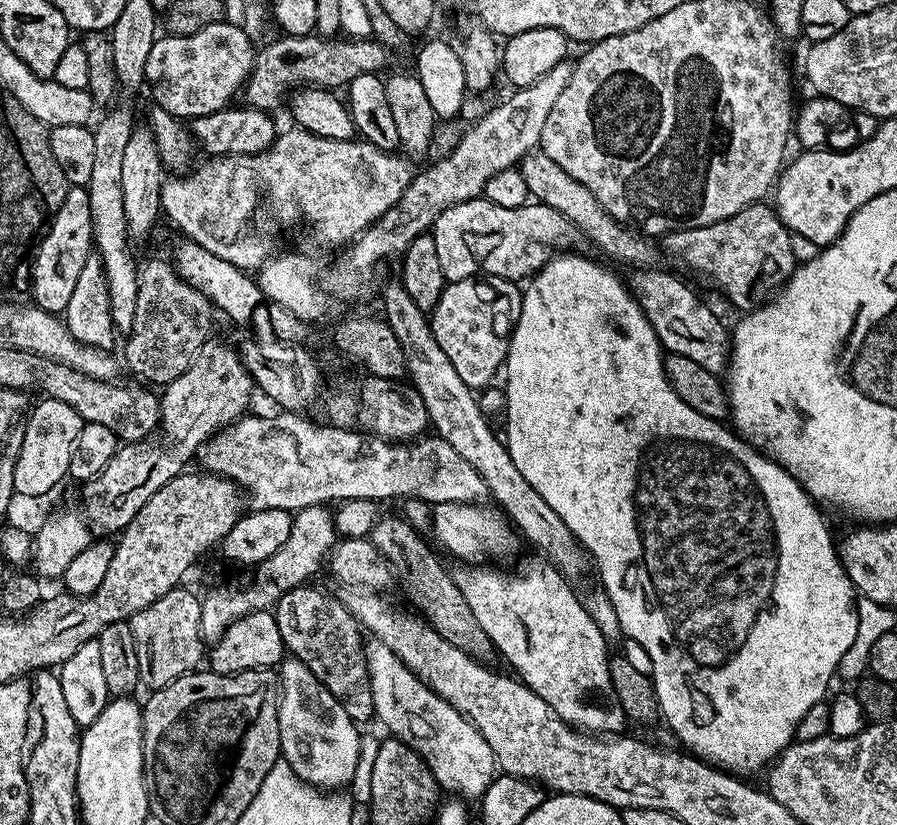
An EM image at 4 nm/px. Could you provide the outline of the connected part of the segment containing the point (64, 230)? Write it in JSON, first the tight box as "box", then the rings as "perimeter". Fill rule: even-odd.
{"box":[30,187,94,314],"perimeter":[[[69,187],[66,198],[58,206],[58,210],[51,213],[48,226],[44,241],[34,248],[34,255],[30,260],[31,303],[47,312],[63,314],[66,306],[70,306],[74,285],[78,283],[78,273],[94,248],[92,211],[87,187]]]}

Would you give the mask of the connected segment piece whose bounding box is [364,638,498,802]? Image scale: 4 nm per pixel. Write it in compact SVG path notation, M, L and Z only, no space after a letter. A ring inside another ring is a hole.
M372 638L367 641L365 647L365 660L368 663L368 676L370 682L370 693L373 694L373 710L375 719L381 720L389 728L395 739L401 740L403 744L409 744L415 752L426 762L426 766L434 774L437 785L444 788L453 797L461 801L479 801L484 791L490 786L490 782L498 775L498 765L494 750L490 750L490 742L478 734L478 730L465 716L458 714L446 698L442 698L430 686L426 686L416 677L407 666L396 657L396 655L382 641Z

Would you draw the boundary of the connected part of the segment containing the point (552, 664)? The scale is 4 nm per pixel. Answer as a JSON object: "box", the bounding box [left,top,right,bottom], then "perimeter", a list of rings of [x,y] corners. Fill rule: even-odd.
{"box":[454,559,626,734],"perimeter":[[[539,559],[526,561],[520,572],[513,576],[499,572],[496,566],[460,566],[454,572],[456,585],[458,590],[462,590],[462,598],[466,598],[470,610],[474,610],[478,626],[486,630],[486,638],[490,638],[493,649],[504,655],[505,662],[513,668],[511,671],[526,687],[534,690],[534,694],[538,694],[538,698],[542,698],[542,702],[546,702],[562,722],[585,734],[623,733],[626,717],[610,674],[610,640],[588,613],[585,601],[572,593],[573,585],[554,564],[547,559]]]}

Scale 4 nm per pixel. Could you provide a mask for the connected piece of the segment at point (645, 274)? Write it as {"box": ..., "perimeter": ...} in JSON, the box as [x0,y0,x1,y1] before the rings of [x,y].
{"box":[627,266,730,373],"perimeter":[[[656,266],[637,268],[627,285],[644,311],[643,319],[650,322],[652,335],[660,339],[665,353],[682,354],[682,358],[691,358],[706,370],[723,373],[730,363],[729,329],[724,329],[723,322],[678,277],[660,270]]]}

